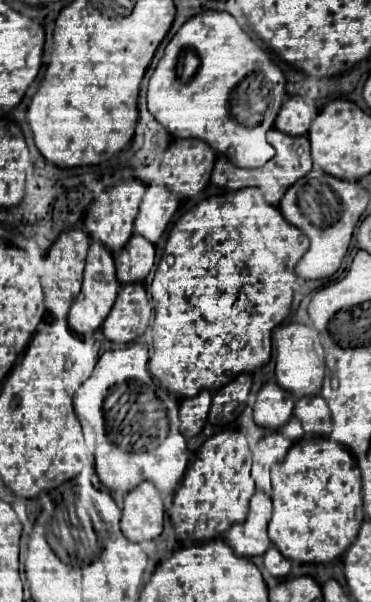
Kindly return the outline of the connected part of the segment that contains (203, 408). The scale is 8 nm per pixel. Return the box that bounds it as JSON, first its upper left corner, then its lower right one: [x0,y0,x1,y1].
[179,392,212,438]

